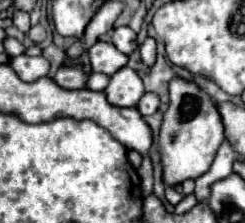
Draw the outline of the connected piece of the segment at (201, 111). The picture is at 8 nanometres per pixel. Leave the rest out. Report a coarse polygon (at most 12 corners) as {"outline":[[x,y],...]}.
{"outline":[[169,82],[157,138],[163,180],[209,170],[225,134],[213,98]]}

